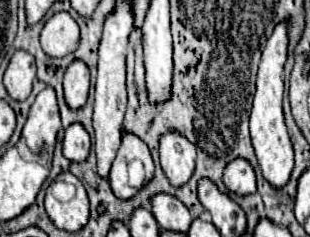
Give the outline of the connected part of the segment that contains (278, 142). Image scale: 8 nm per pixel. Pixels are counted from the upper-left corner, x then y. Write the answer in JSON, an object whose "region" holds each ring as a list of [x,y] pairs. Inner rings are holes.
{"region":[[[276,25],[274,33],[268,37],[266,47],[262,51],[262,61],[258,67],[258,79],[256,79],[256,93],[250,113],[250,137],[252,145],[256,149],[258,165],[262,169],[262,175],[268,183],[280,187],[288,181],[292,165],[294,165],[294,151],[292,143],[284,125],[282,115],[282,93],[284,93],[284,63],[286,63],[286,45],[288,45],[288,25]]]}

